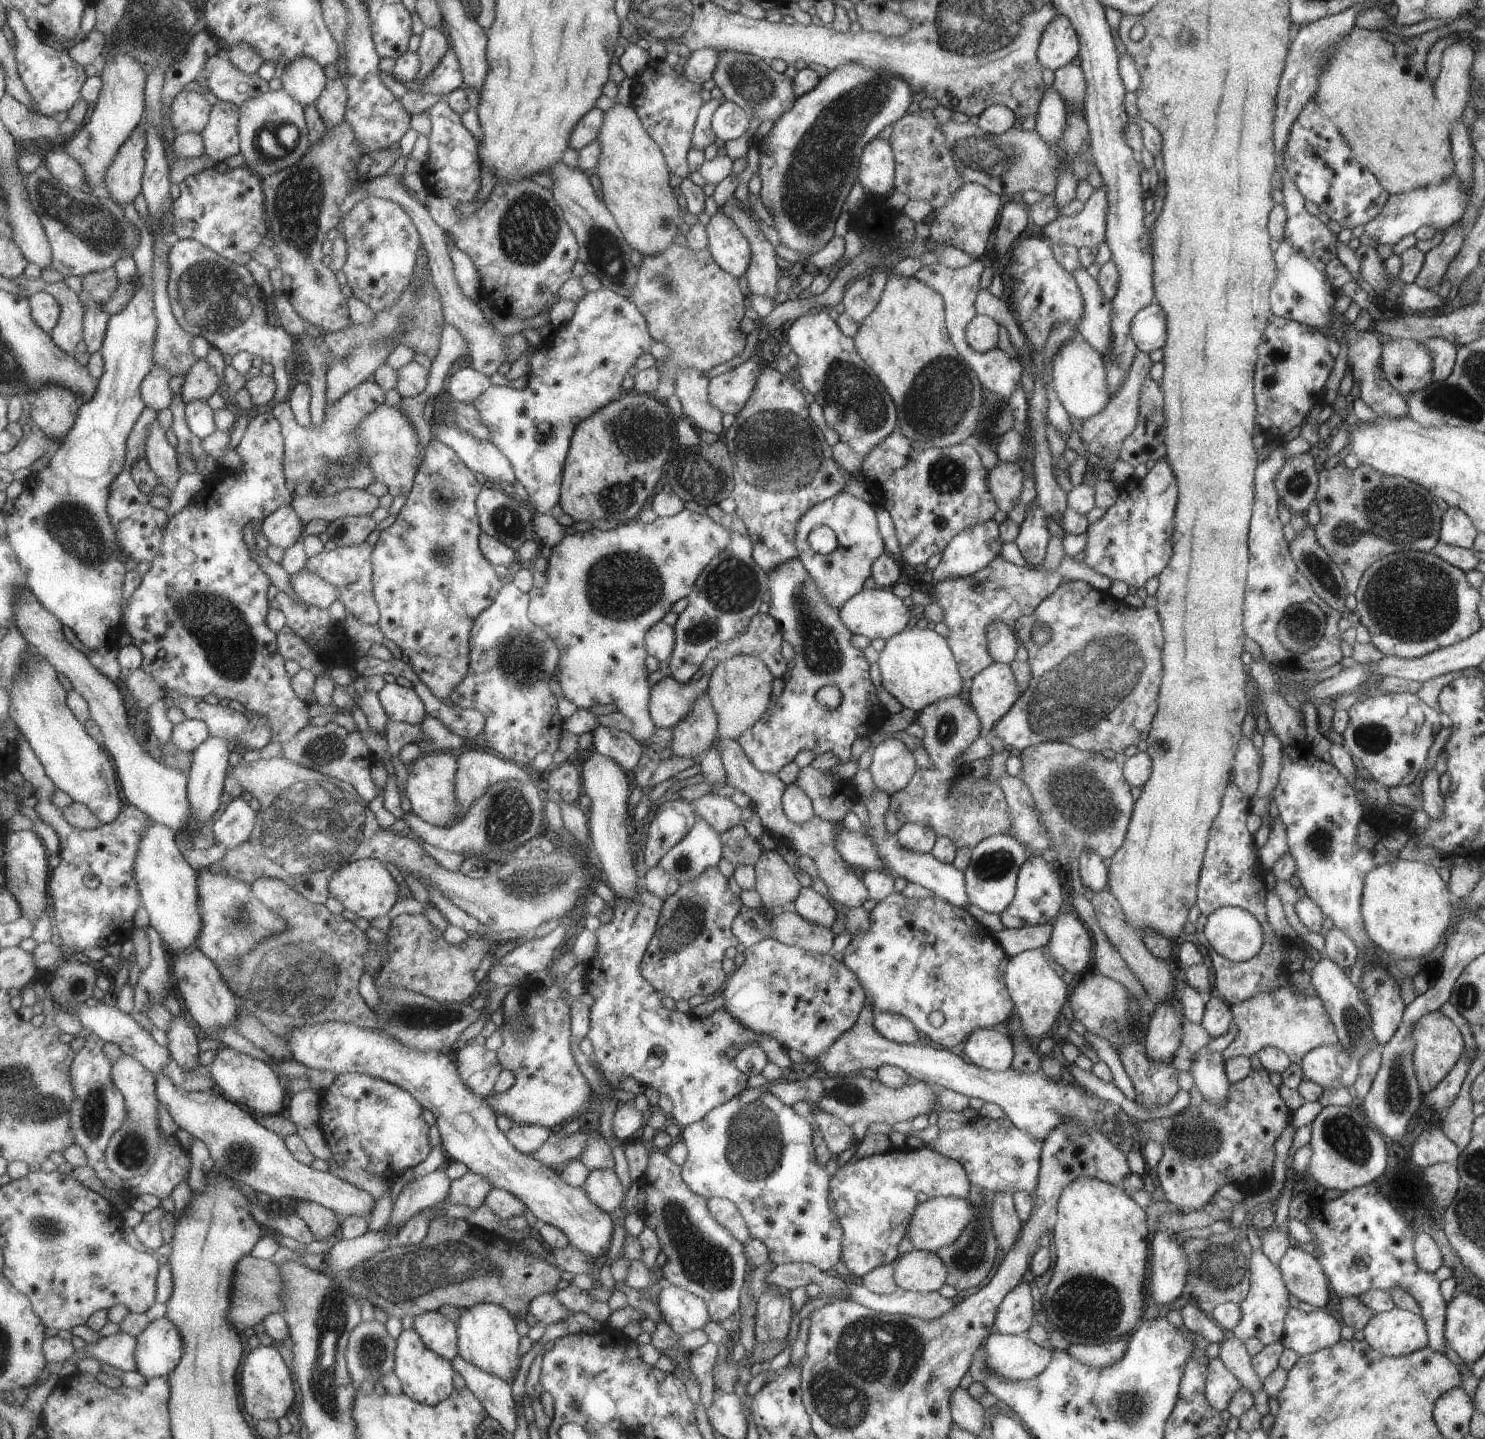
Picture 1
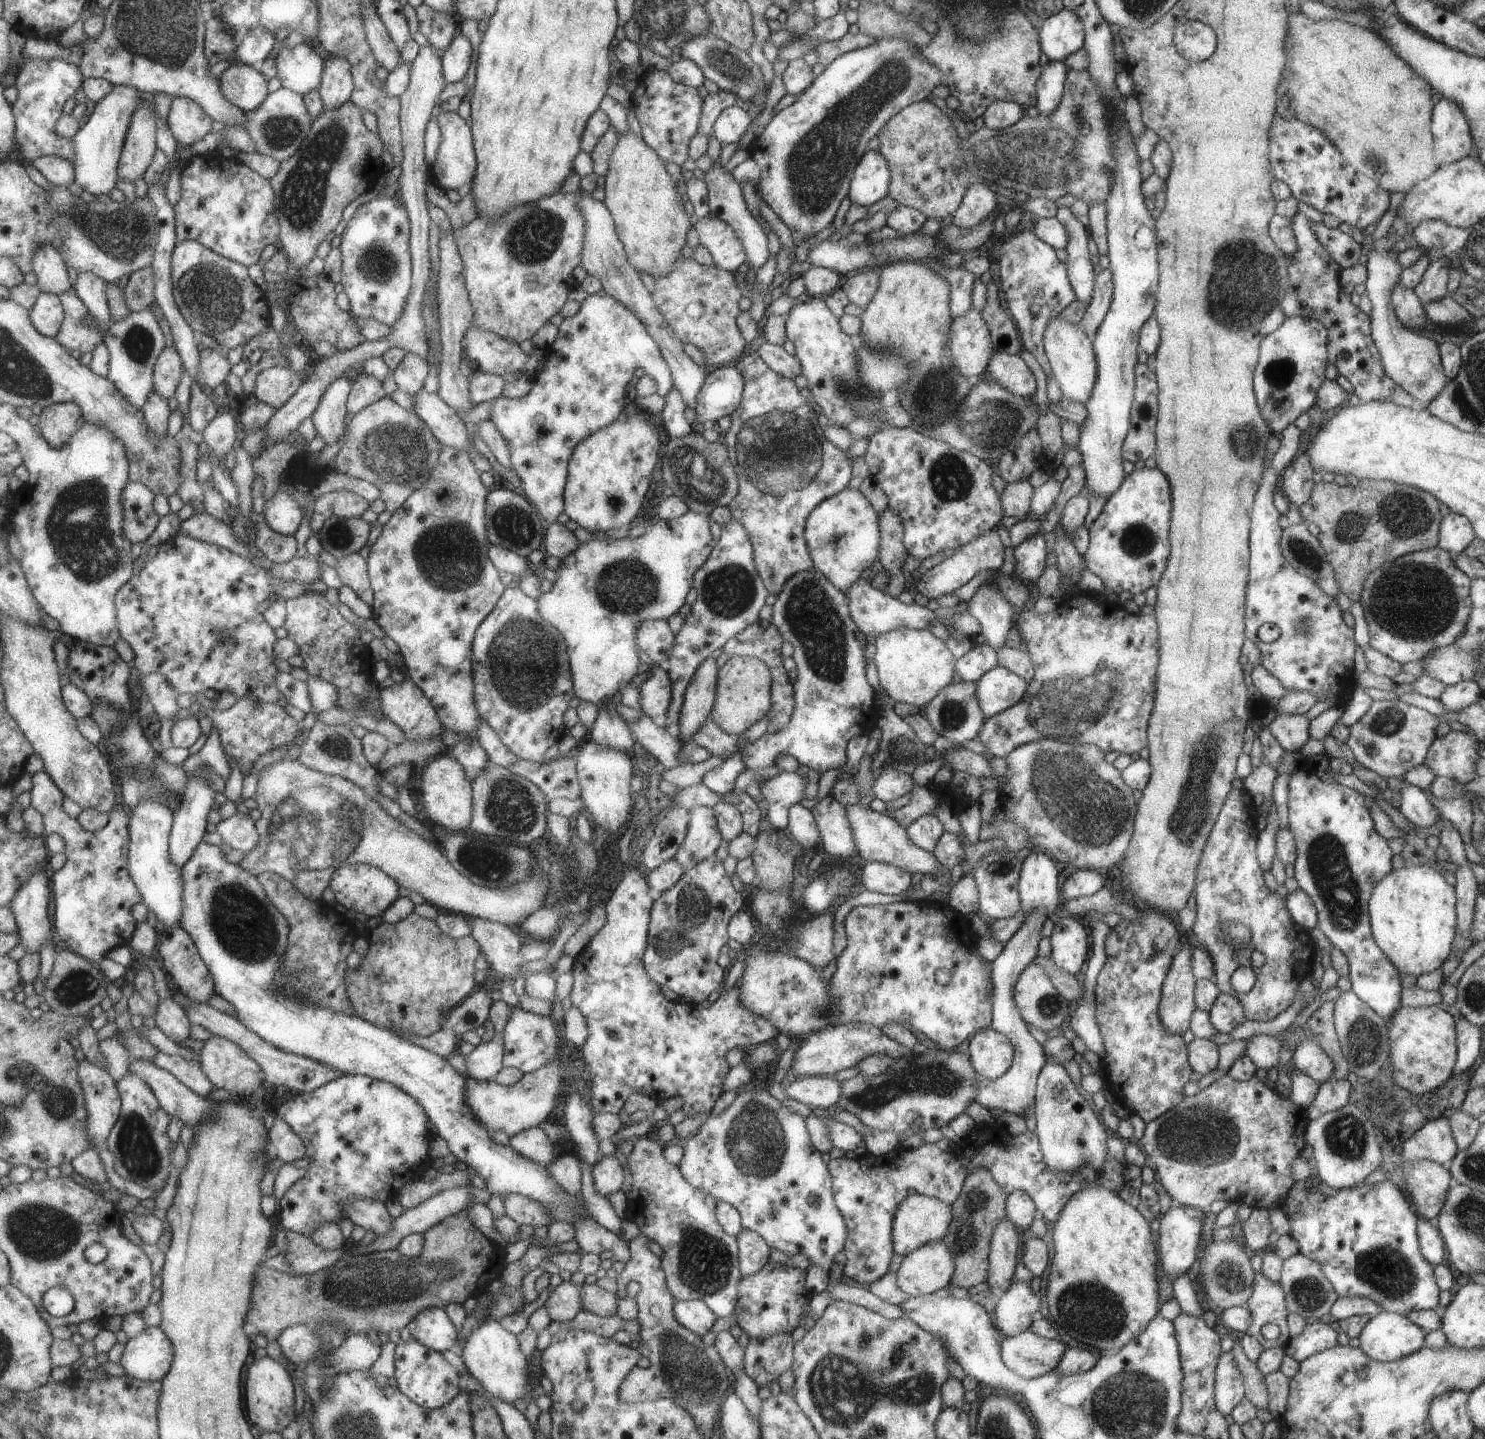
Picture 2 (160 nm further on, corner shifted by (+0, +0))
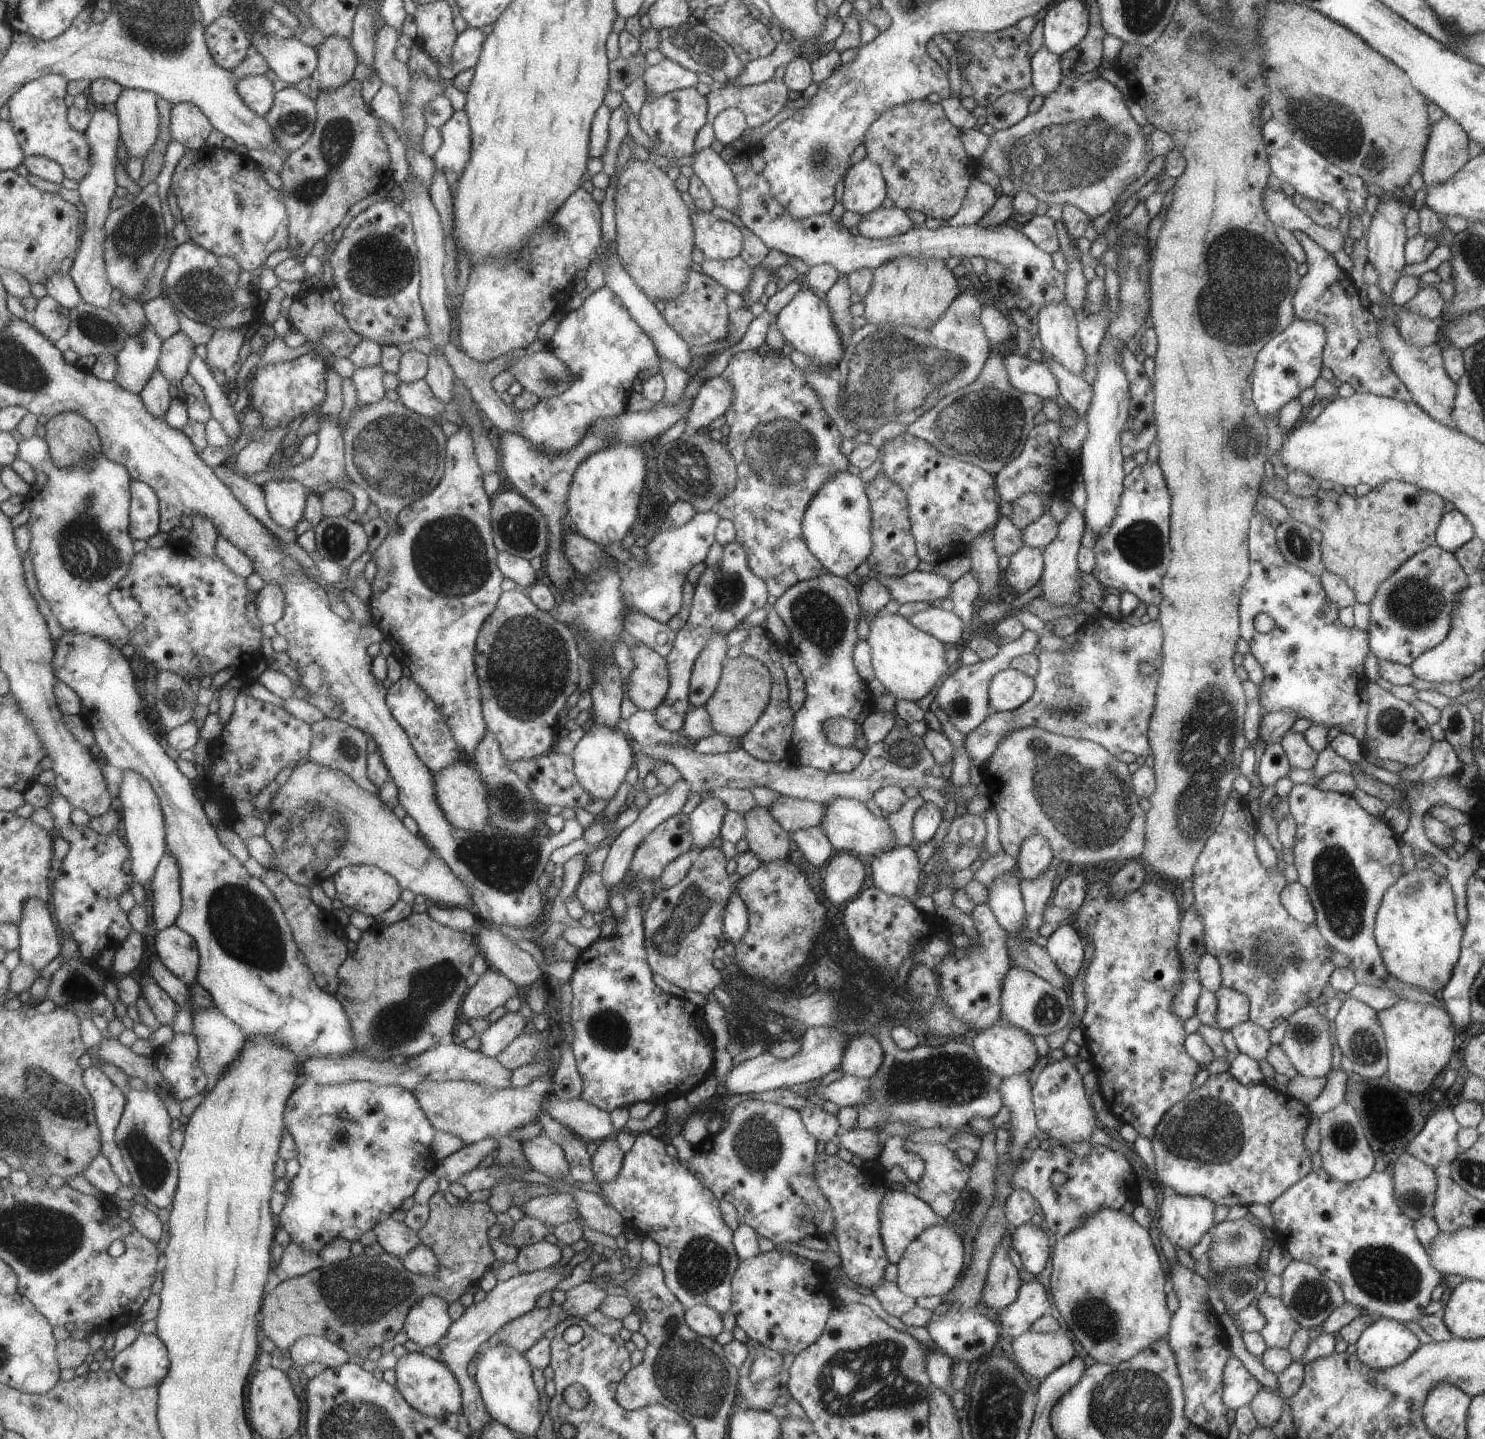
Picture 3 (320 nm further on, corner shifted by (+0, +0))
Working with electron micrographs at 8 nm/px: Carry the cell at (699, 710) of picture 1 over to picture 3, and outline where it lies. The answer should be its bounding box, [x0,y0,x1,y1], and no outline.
[687,634,728,708]

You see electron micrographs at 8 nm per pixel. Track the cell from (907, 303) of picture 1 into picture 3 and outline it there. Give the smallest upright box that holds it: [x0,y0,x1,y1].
[862,256,960,329]

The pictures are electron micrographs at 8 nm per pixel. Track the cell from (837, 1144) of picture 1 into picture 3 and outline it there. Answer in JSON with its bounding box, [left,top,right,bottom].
[836,1129,882,1162]

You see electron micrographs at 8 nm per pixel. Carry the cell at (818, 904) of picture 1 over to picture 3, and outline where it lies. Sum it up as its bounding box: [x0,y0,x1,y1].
[821,852,865,906]

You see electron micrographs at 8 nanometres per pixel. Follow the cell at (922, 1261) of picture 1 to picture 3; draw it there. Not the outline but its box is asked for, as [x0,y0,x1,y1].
[894,1220,965,1300]

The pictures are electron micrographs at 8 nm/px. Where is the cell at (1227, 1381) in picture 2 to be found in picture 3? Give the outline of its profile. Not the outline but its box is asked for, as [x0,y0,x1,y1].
[1222,1356,1262,1410]

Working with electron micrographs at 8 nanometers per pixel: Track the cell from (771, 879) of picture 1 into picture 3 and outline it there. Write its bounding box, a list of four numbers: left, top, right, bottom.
[743,807,790,863]

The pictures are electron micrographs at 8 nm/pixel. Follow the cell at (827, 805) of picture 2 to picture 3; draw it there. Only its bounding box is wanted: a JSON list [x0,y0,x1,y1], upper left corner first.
[768,795,825,834]

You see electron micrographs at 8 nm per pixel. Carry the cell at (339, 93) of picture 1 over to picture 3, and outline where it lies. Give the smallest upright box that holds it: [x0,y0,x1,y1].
[315,35,359,90]

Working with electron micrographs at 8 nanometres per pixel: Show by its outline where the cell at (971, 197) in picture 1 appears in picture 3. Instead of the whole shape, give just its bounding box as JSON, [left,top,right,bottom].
[948,179,998,226]

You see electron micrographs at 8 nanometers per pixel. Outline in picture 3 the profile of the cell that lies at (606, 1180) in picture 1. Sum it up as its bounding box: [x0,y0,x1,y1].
[590,1137,624,1183]

